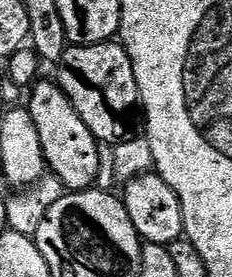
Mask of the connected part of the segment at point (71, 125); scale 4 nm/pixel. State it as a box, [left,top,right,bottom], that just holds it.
[26,80,101,191]

